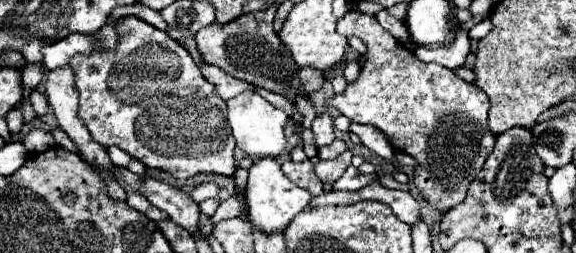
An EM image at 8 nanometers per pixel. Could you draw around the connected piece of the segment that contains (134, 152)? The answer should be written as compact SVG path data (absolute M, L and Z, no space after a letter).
M122 17L122 41L118 41L118 49L114 49L114 53L102 53L102 49L98 49L98 53L72 57L68 61L68 65L74 71L74 81L76 81L76 87L80 91L80 117L86 123L88 131L92 133L92 139L98 141L102 147L106 147L106 149L108 147L118 147L118 149L126 151L130 157L144 163L146 167L170 173L178 181L186 181L194 175L198 175L198 173L218 173L218 175L224 175L224 177L234 177L234 171L236 171L234 147L236 145L234 145L234 137L230 133L230 125L226 121L226 101L218 95L216 87L204 79L198 65L192 61L190 53L178 41L168 37L164 31L160 31L160 29L156 29L156 27L144 23L142 19L136 19L136 17Z

